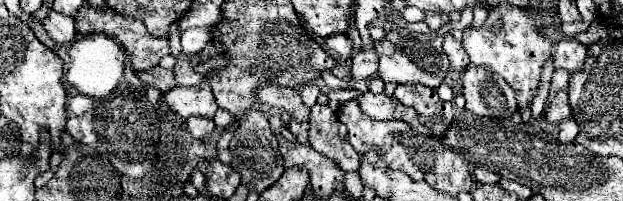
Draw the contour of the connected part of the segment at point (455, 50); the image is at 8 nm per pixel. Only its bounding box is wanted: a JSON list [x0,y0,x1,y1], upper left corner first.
[444,34,470,68]

